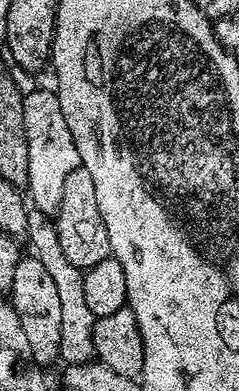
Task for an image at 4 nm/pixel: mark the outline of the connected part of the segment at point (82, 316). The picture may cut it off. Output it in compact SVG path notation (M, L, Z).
M34 207L28 209L28 221L26 222L26 241L28 240L27 251L50 273L55 289L58 290L58 302L62 314L59 359L65 365L87 364L96 355L94 350L94 326L96 318L90 314L90 305L86 302L86 293L82 287L84 272L72 262L67 261L66 254L62 251L62 244L58 242L58 230L53 219L44 212Z

